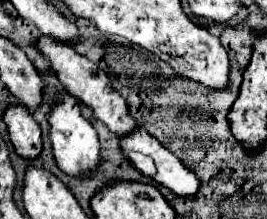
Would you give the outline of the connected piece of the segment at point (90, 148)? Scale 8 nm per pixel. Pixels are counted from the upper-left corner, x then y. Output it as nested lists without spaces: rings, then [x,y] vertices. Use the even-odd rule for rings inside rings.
[[[66,92],[60,94],[60,98],[52,104],[46,120],[50,124],[50,142],[52,142],[54,158],[60,166],[60,170],[70,176],[88,174],[100,160],[100,154],[98,154],[100,144],[98,144],[98,134],[96,134],[94,126],[80,114],[80,106],[78,106],[76,98],[72,98]]]

